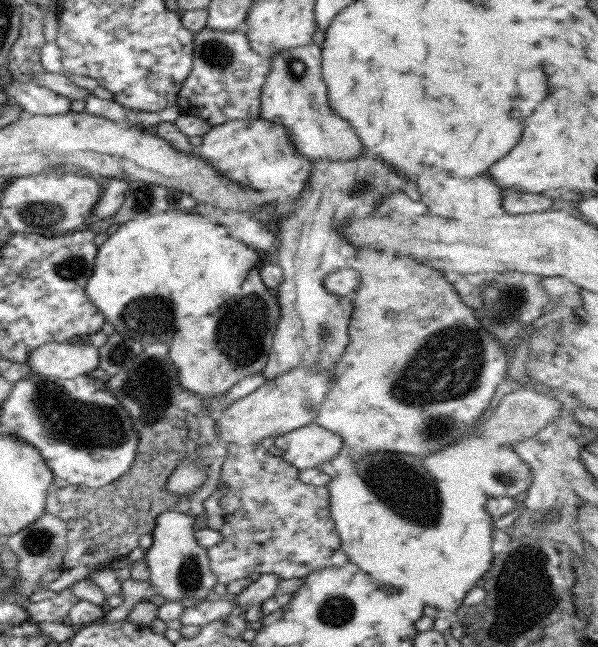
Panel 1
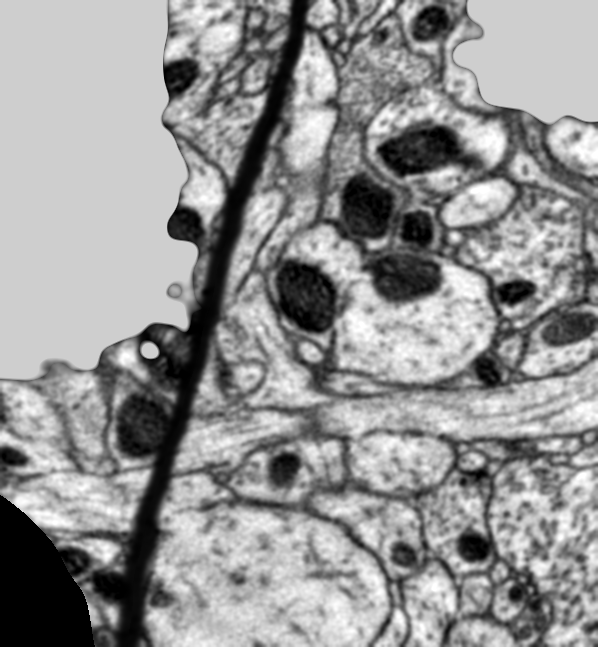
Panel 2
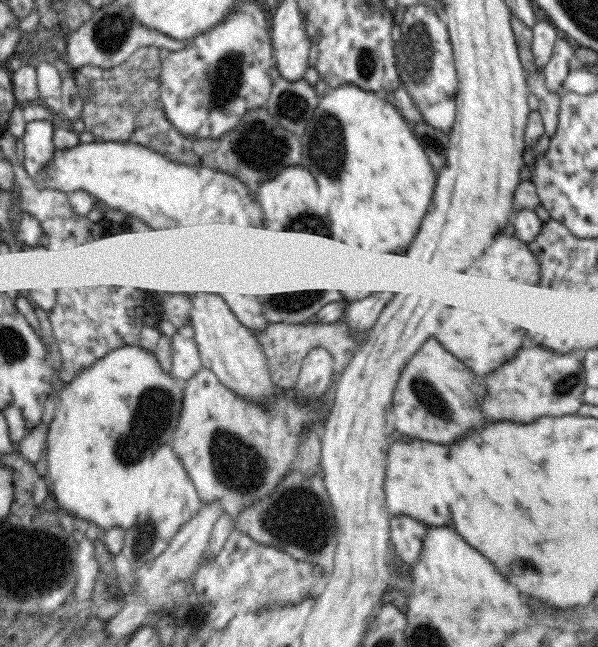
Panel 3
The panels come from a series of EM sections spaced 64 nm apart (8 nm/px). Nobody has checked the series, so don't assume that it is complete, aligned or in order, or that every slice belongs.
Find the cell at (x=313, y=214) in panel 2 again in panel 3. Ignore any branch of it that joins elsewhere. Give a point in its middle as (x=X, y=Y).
(x=183, y=202)

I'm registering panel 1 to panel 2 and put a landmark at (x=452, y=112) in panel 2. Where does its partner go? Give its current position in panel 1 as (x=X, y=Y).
(x=51, y=447)

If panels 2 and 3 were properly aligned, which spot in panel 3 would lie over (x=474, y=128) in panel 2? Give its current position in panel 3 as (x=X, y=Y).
(x=231, y=20)

